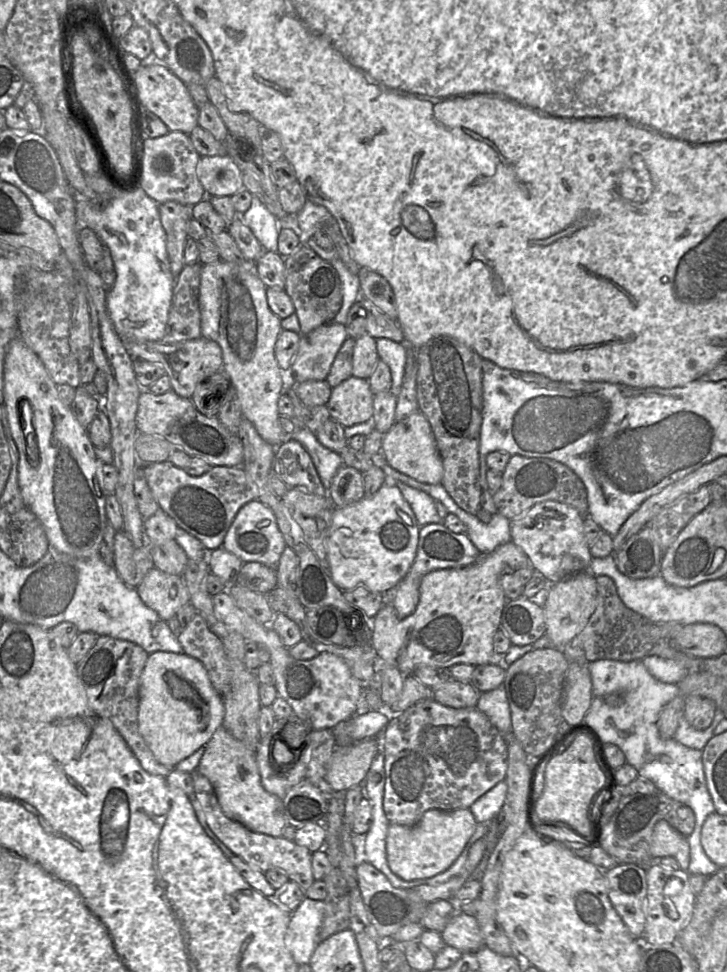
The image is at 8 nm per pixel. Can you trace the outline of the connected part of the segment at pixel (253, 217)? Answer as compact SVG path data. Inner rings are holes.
M253 195L250 207L239 215L265 250L277 251L280 231L278 219L257 196Z

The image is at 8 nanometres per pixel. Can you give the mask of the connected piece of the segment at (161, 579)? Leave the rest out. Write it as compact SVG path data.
M153 567L136 588L141 600L161 619L168 621L190 602L181 575L170 575Z

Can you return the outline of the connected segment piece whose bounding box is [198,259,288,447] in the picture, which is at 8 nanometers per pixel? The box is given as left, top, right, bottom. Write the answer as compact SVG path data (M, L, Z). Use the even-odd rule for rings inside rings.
M220 259L202 265L198 296L201 335L221 347L222 370L235 389L243 418L255 426L263 440L278 447L288 438L281 427L278 412L278 400L284 393L287 373L279 367L274 353L283 328L281 319L268 306L267 286L258 276L254 263Z

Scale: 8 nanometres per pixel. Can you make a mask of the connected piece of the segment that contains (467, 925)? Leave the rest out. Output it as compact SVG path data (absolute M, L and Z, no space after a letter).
M463 912L457 913L440 935L446 945L461 953L476 952L485 946L476 918Z

